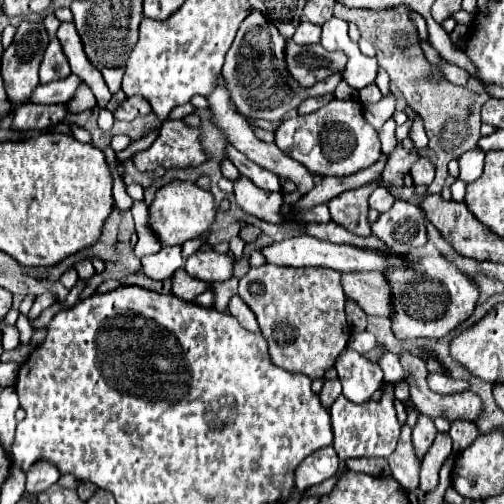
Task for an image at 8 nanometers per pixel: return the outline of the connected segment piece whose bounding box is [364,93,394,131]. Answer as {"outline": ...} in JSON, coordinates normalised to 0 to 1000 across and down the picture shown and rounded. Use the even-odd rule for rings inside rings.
{"outline":[[[766,188],[758,192],[750,204],[742,208],[726,208],[722,212],[722,228],[726,228],[726,240],[750,260],[782,224],[782,188]]]}

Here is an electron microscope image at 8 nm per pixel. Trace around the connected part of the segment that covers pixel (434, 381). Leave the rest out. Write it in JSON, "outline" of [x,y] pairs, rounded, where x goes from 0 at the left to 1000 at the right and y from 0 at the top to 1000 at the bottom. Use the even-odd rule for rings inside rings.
{"outline":[[[853,740],[849,768],[861,780],[909,780],[909,776],[921,776],[921,756],[905,756],[881,740]]]}

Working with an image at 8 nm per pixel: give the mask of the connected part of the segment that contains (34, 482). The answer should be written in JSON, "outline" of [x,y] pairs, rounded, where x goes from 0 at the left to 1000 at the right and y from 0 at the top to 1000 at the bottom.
{"outline":[[[75,915],[60,927],[56,942],[52,942],[50,970],[63,980],[75,980],[83,974],[91,974],[91,966],[107,962],[111,954],[119,950],[119,938],[115,931],[95,919],[95,915]]]}

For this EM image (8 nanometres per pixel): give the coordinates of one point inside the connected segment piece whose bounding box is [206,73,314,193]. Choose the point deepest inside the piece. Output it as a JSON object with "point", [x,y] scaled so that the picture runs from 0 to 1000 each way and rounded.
{"point":[446,232]}

